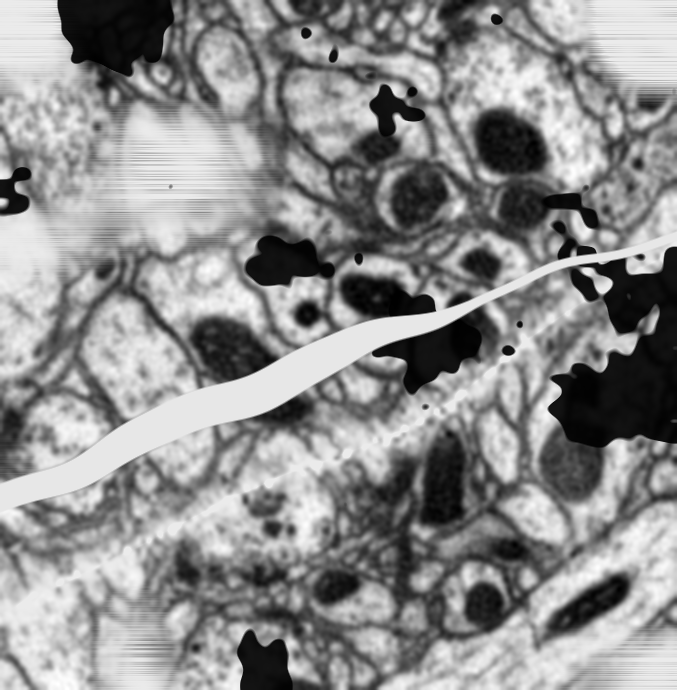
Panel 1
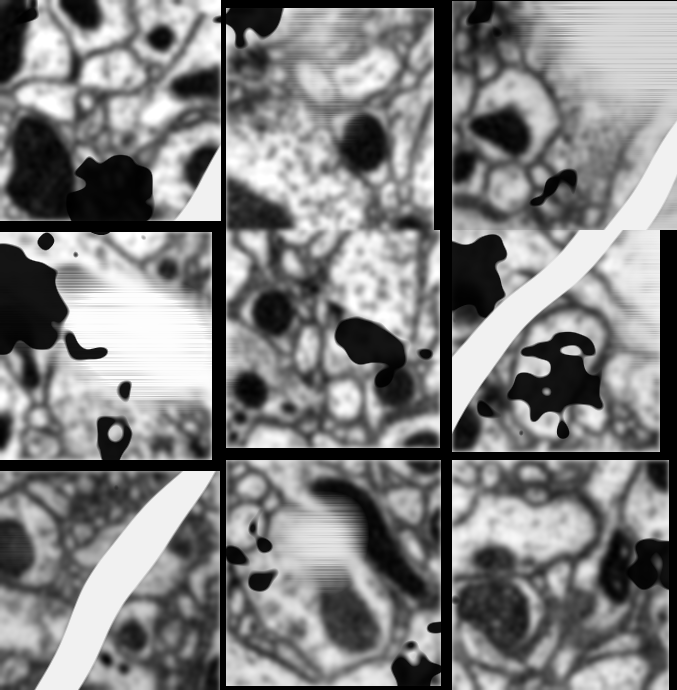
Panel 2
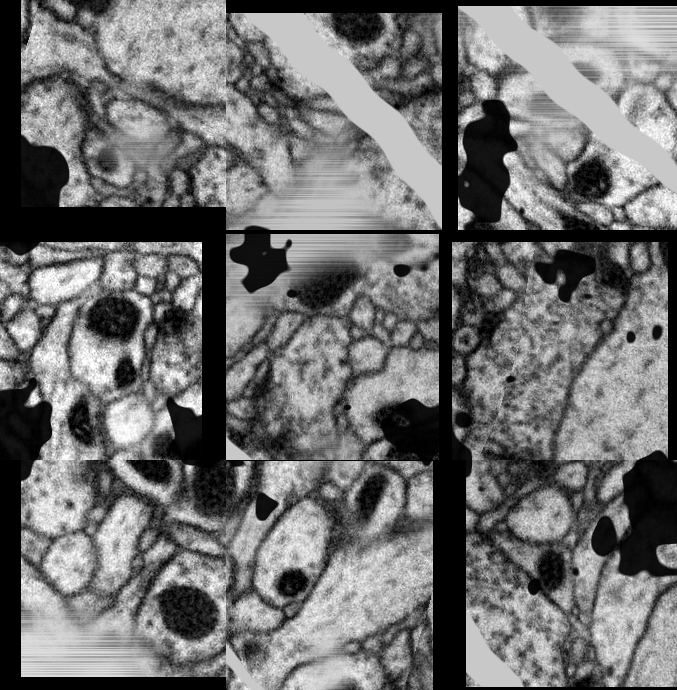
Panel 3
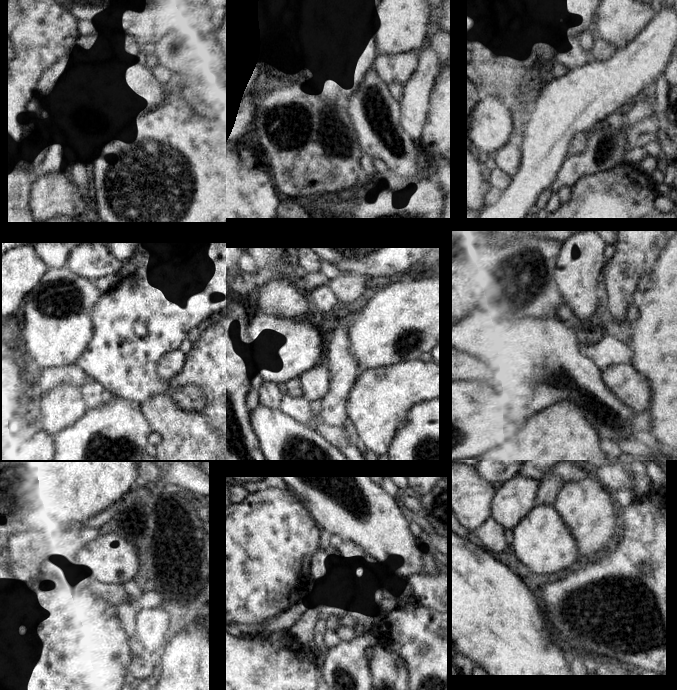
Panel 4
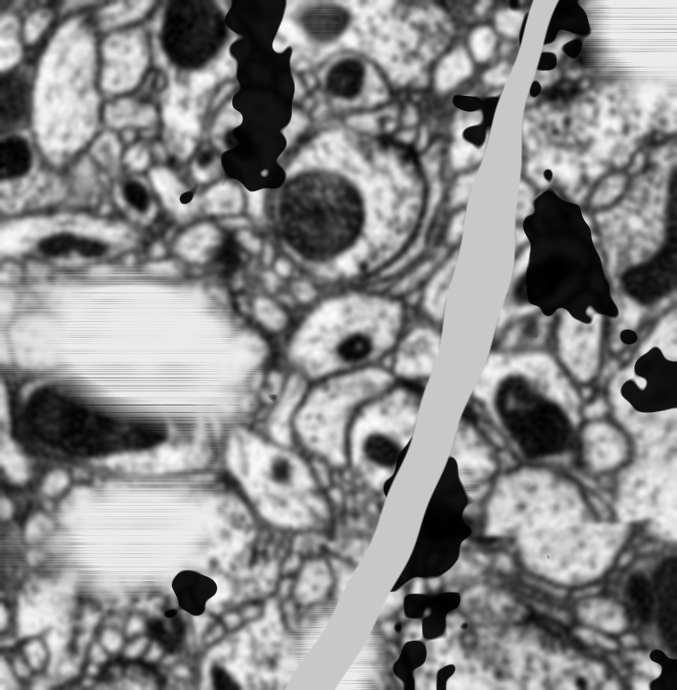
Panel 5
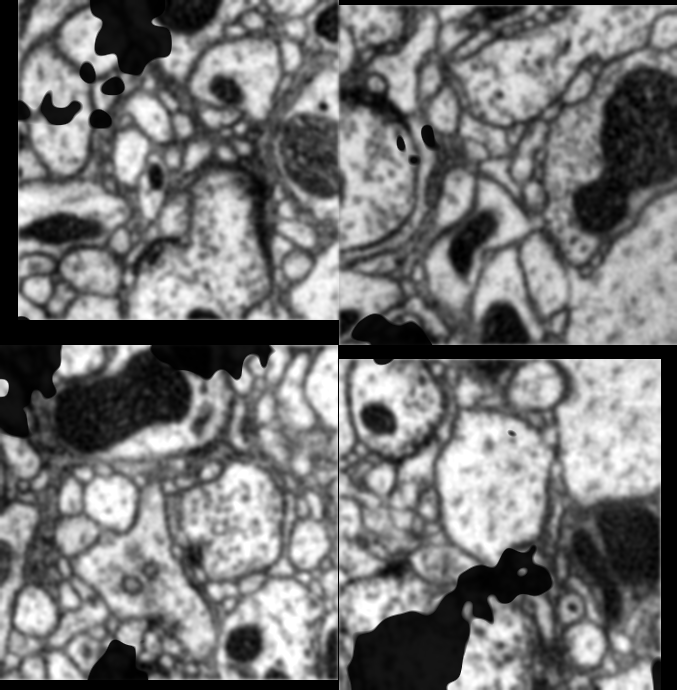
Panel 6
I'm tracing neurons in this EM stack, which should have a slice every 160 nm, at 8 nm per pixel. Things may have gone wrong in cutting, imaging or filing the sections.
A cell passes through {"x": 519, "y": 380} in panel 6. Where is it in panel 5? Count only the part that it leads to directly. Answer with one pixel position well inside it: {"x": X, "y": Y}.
{"x": 605, "y": 448}

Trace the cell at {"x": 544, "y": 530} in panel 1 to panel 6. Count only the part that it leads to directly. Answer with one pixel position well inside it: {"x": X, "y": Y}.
{"x": 113, "y": 501}

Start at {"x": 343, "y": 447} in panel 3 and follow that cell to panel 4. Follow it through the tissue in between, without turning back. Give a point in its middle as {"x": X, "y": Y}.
{"x": 53, "y": 196}

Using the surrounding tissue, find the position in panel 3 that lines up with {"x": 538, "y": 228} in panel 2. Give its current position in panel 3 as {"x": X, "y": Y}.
{"x": 58, "y": 5}

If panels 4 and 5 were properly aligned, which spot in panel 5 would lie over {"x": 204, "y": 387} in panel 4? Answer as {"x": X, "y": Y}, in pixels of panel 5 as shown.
{"x": 653, "y": 203}

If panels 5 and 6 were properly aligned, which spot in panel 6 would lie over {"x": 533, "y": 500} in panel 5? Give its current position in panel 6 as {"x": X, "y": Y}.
{"x": 500, "y": 444}

